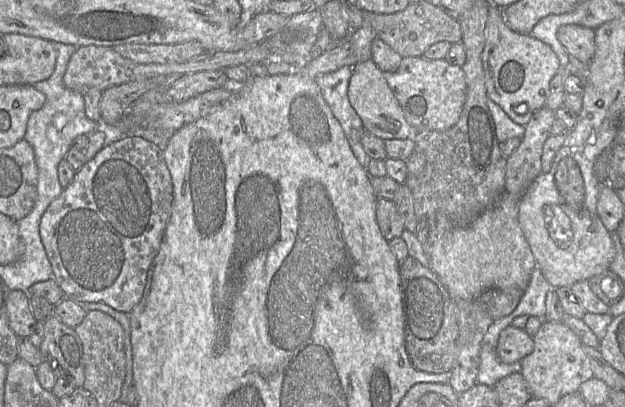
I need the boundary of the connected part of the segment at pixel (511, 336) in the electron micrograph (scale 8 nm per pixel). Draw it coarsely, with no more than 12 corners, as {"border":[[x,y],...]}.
{"border":[[510,324],[500,332],[496,352],[501,362],[521,362],[533,338]]}

